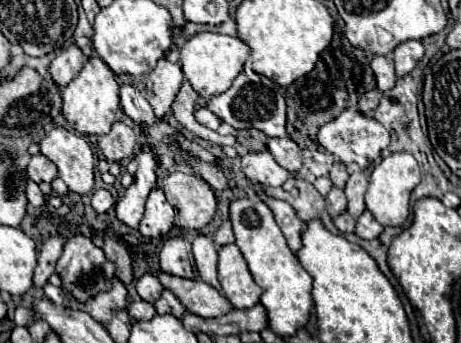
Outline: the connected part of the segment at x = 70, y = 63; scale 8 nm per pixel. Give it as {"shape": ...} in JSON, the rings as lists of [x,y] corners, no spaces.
{"shape":[[[71,44],[69,48],[65,48],[49,66],[49,74],[51,78],[63,88],[67,86],[83,68],[85,64],[85,56],[81,52],[81,48],[77,44]]]}

